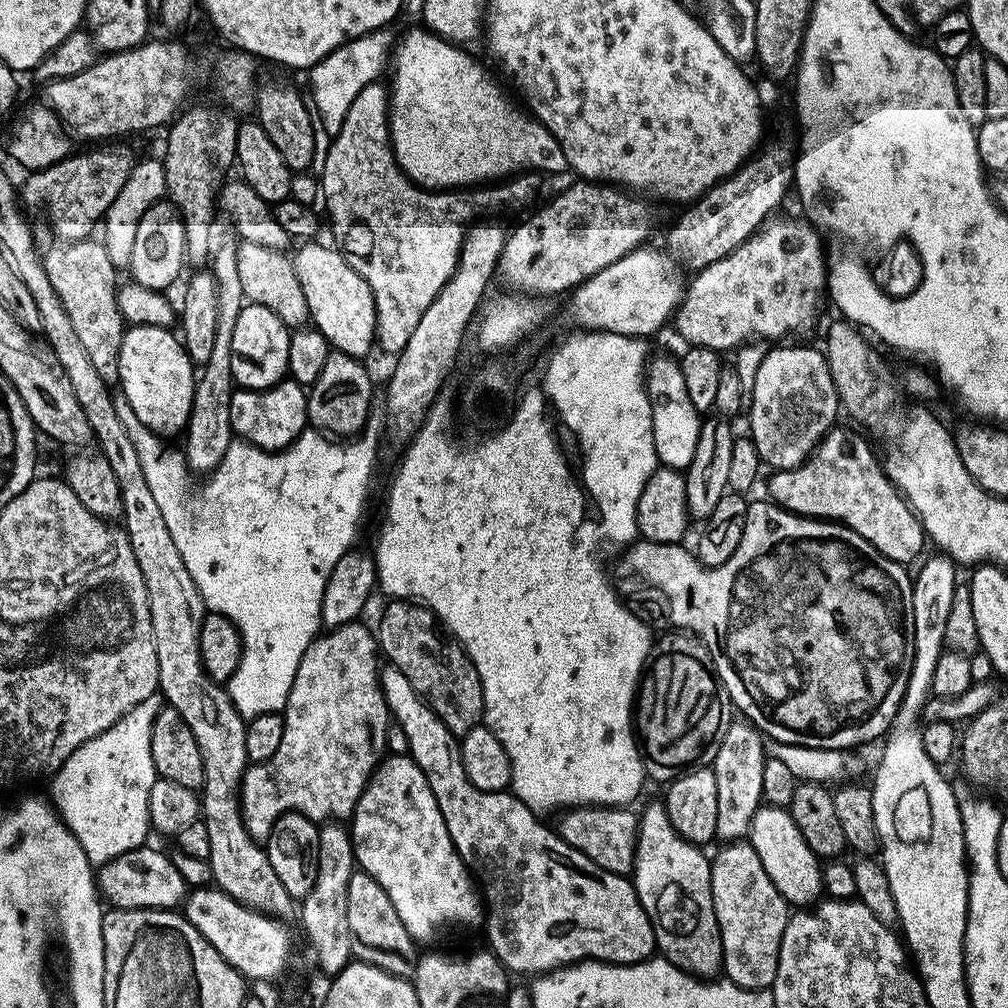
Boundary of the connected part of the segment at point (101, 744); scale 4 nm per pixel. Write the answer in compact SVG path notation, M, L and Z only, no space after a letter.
M159 695L146 698L146 702L134 706L134 710L118 718L114 726L90 738L90 742L78 746L78 750L66 758L64 765L51 777L50 803L59 812L61 820L148 820L150 790L158 778L154 758L150 754L150 730L161 707Z

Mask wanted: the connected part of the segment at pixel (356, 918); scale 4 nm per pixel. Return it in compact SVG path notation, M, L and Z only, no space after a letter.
M359 870L353 871L346 886L346 894L346 919L350 922L350 946L353 957L359 963L380 968L391 976L410 978L414 975L418 944L412 939L410 930L402 926L402 918L398 918L398 910L394 910L390 894L386 894L386 890L382 890L382 886L378 886L378 882L370 878L370 874Z

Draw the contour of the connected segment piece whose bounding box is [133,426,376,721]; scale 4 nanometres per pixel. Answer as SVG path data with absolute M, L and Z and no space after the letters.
M143 426L133 433L133 440L150 494L158 501L170 538L174 538L174 546L178 546L178 554L182 554L182 562L186 562L186 570L202 594L205 609L224 615L240 632L241 661L226 683L228 697L245 721L271 712L283 713L298 663L297 653L288 652L288 639L297 636L308 642L317 635L320 599L330 570L355 545L352 543L360 532L360 519L376 472L375 430L365 427L347 442L305 430L289 448L278 452L265 452L247 440L233 439L220 465L207 473L208 481L200 492L192 489L194 476L183 451L164 452L165 441Z

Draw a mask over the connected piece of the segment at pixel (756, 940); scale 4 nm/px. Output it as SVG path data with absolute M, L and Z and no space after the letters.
M728 842L723 845L724 848L717 856L711 857L712 862L712 897L714 898L714 914L718 918L718 930L722 934L722 950L724 951L723 975L730 981L743 988L749 988L751 992L771 989L774 982L774 974L778 974L778 954L782 946L782 934L786 934L788 917L790 915L790 905L787 900L778 894L778 886L770 882L770 874L766 874L766 869L762 866L762 861L758 859L758 850L750 842Z

